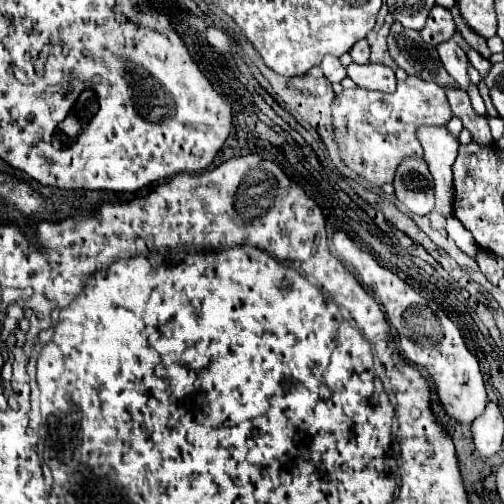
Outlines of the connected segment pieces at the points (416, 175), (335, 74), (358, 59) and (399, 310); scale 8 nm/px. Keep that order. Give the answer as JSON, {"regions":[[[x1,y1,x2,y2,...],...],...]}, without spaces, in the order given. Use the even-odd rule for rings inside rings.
{"regions":[[[405,157,395,171,395,195,407,211,415,215,427,215,433,211,433,179,425,159]],[[327,55,321,63,321,69,323,69,323,75,331,81,331,83,341,83,345,77,347,77,347,71,345,67,341,65,341,61,337,57,331,57]],[[361,39,361,41,357,41,355,45,353,45,353,49,349,51,351,53,351,57,353,57,353,61,355,63,369,63,369,43,367,43,367,39]],[[335,231,333,247,335,247,335,255,347,267,355,269,361,283,375,291,375,295,379,297,379,301,385,309,389,323,399,331,403,357,407,359,407,363,411,363,431,375,433,383,437,385,437,393,439,393,439,399,441,399,445,411,455,421,467,423,467,425,475,417,479,417,487,403,483,375,479,371,479,363,477,363,475,355,469,353,459,329,451,323,451,319,443,311,429,309,427,301,413,287,409,287,405,281,401,281,389,269,383,269,381,265,377,265,377,261,369,253,361,251,345,231]]]}

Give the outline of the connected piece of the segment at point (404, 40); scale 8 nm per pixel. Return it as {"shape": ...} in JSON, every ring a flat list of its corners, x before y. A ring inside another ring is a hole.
{"shape":[[393,23,389,33,389,53,395,63,407,71,407,75,433,81,439,87,459,87,455,79,445,71,437,49,421,39,419,31,405,29,401,23]]}

